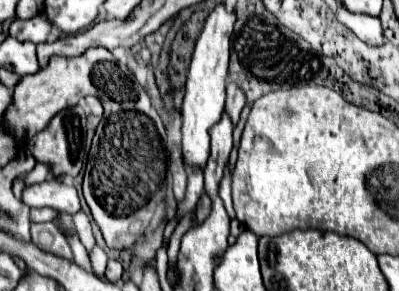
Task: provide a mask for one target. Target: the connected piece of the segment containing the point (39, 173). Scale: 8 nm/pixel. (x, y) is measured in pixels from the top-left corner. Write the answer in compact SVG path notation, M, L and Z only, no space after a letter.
M36 161L36 167L26 175L26 185L40 183L40 181L44 181L44 179L48 179L48 177L50 177L50 165Z

